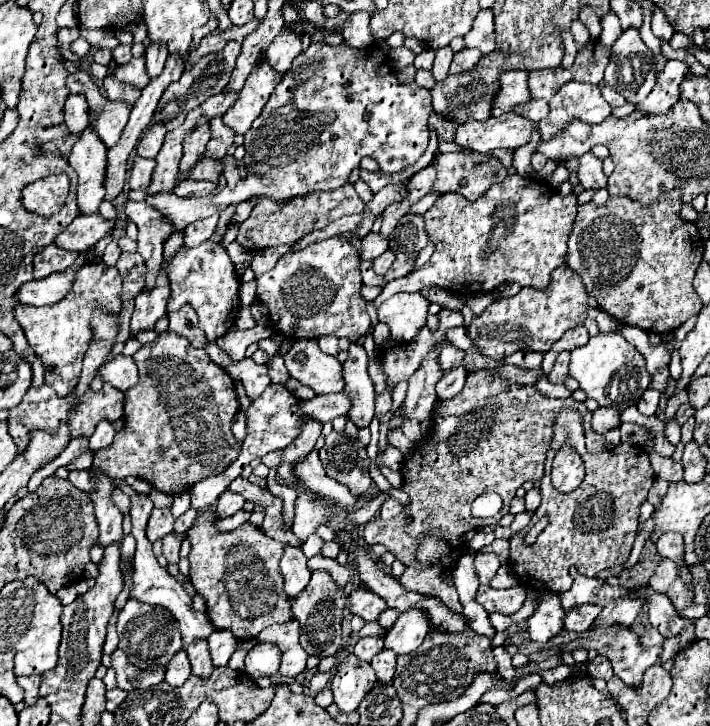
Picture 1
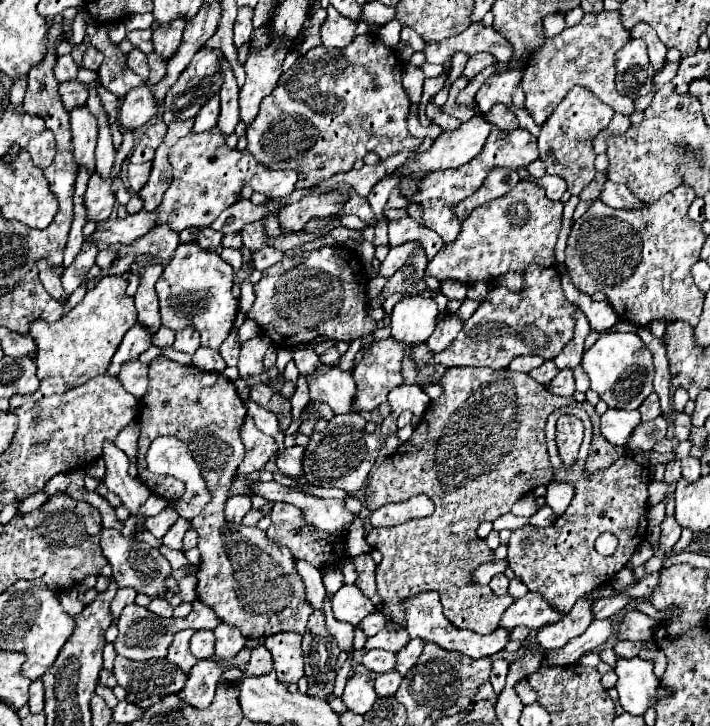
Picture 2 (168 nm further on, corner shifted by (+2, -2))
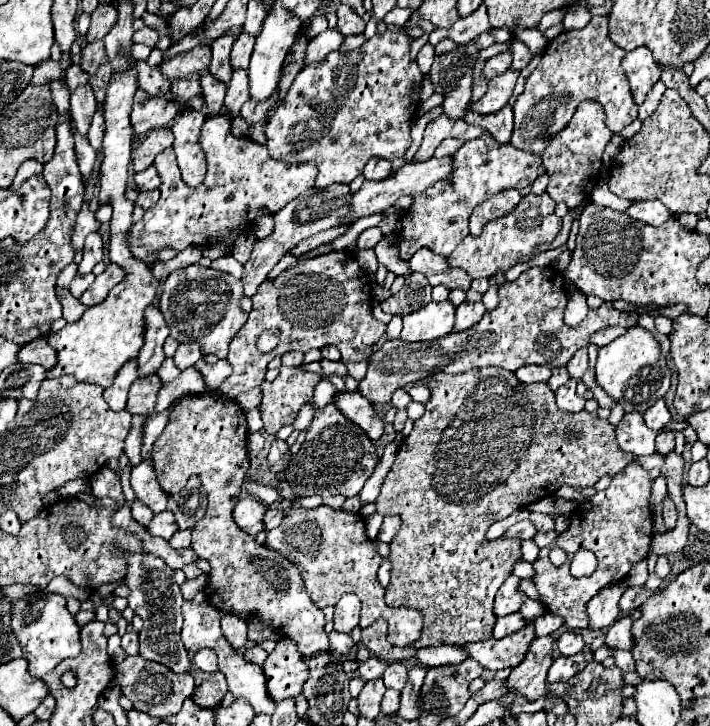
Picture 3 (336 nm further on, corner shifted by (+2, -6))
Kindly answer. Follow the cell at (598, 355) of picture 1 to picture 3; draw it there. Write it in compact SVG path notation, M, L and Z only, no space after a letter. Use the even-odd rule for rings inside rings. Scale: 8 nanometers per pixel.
M632 326L622 336L618 336L608 346L602 346L598 352L598 364L596 364L596 380L606 390L608 396L612 396L616 402L622 402L626 412L640 412L644 414L656 400L664 398L664 394L670 388L670 368L666 356L660 352L660 344L656 338L640 328Z

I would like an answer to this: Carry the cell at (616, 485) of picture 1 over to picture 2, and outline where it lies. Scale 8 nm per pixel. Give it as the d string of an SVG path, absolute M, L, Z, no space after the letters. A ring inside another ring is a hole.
M558 410L546 422L546 442L550 464L554 468L554 482L574 484L574 498L564 514L556 516L548 528L526 524L512 532L508 542L508 564L528 590L540 592L560 612L570 612L574 602L586 592L610 582L620 568L626 566L634 550L644 542L648 534L646 520L646 498L650 484L650 470L634 460L632 454L620 456L610 468L594 474L586 472L586 454L580 452L576 464L570 470L562 468L558 448L554 442ZM602 532L612 532L618 538L618 548L612 556L602 556L594 550L594 542ZM530 540L526 548L522 542Z

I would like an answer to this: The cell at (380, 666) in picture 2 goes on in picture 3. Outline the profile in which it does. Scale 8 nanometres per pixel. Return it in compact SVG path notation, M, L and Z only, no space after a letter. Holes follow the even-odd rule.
M394 662L386 668L384 672L384 684L386 688L394 688L394 690L402 690L404 684L406 684L406 674L408 674L408 668L400 662Z

